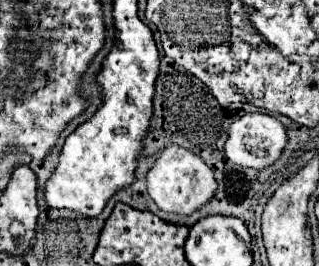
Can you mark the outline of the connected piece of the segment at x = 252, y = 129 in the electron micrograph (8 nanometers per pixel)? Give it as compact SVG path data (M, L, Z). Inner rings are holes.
M246 113L242 117L236 117L230 123L224 151L226 151L226 157L236 165L250 167L250 169L262 169L262 167L272 165L280 157L284 145L286 145L286 129L274 115Z

